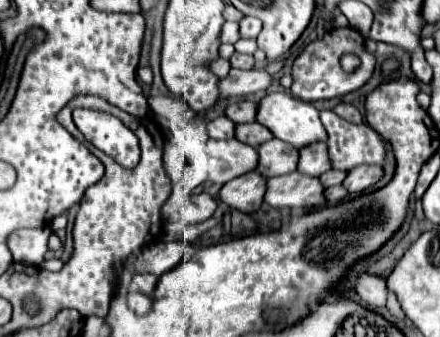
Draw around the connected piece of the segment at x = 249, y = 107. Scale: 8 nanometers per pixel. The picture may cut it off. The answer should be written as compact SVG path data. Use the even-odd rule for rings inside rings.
M242 99L238 103L230 103L224 109L224 115L232 123L254 123L254 119L256 119L256 101Z

